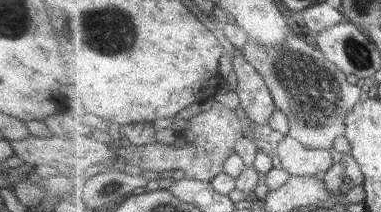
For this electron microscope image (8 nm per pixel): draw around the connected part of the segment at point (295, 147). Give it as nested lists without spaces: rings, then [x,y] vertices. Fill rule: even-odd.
[[[284,137],[274,146],[281,168],[292,176],[325,175],[335,164],[331,150],[306,148],[296,139]]]

